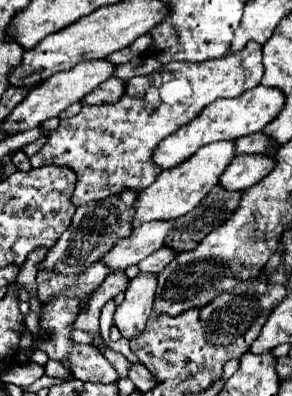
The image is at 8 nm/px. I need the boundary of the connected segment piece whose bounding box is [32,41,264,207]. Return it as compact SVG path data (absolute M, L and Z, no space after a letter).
M250 41L242 53L202 63L170 62L158 73L132 77L126 81L126 91L120 101L94 107L84 105L78 115L62 119L60 127L48 135L46 145L32 157L32 167L70 167L78 177L72 193L72 203L76 207L88 201L106 199L124 189L138 193L160 175L160 169L150 157L162 139L196 119L212 101L220 97L238 97L250 87L256 87L262 73L262 45Z

